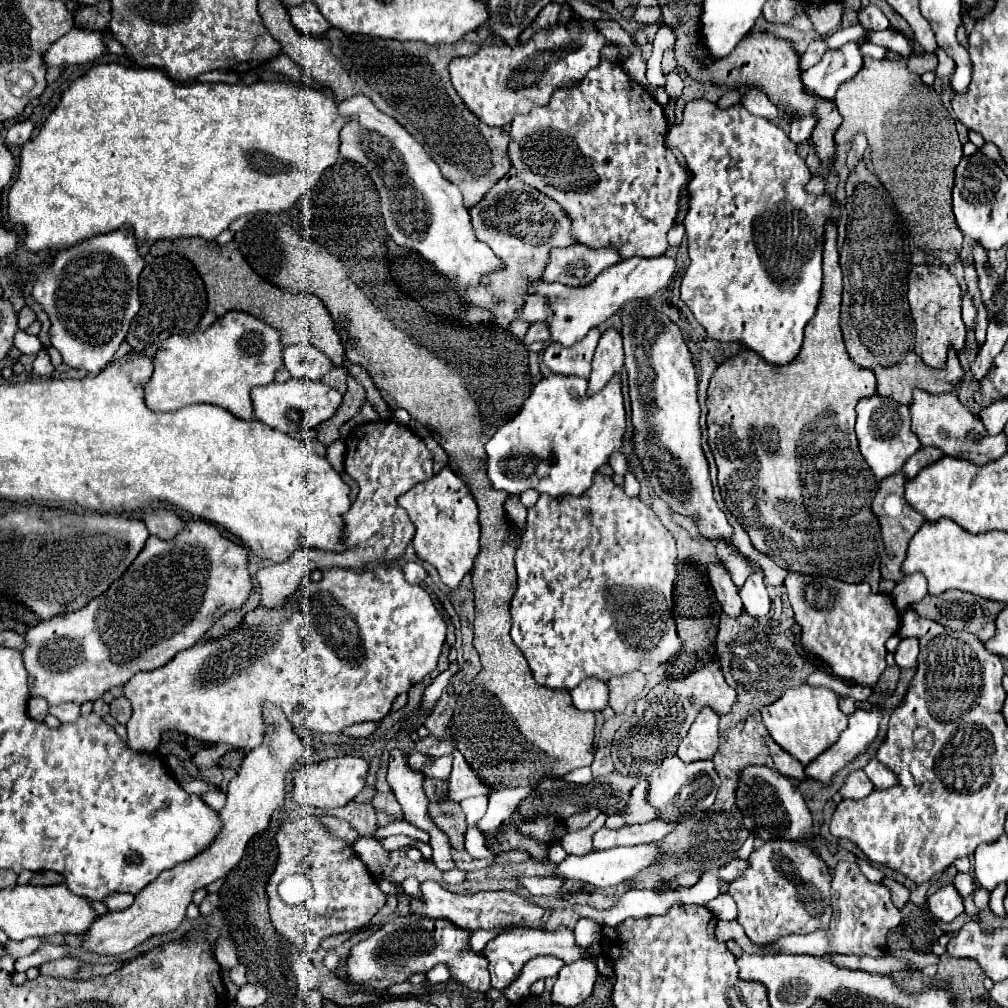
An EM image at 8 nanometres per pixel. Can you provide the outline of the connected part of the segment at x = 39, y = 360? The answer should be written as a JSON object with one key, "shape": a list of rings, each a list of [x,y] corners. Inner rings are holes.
{"shape":[[[40,351],[40,353],[36,355],[36,361],[34,361],[34,373],[40,375],[40,377],[48,377],[52,371],[54,371],[54,367],[52,367],[52,363],[50,363],[48,353]]]}

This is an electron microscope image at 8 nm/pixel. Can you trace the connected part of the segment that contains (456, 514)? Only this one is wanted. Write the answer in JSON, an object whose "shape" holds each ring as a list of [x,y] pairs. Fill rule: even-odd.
{"shape":[[[444,467],[430,481],[418,483],[412,487],[412,491],[402,495],[398,505],[406,509],[410,521],[416,525],[416,535],[412,539],[416,555],[438,569],[444,585],[458,587],[462,577],[472,569],[480,551],[478,507],[468,491],[468,485],[448,467]]]}

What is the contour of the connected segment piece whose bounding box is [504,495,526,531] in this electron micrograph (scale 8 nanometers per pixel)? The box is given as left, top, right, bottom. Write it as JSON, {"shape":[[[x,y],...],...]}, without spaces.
{"shape":[[[510,495],[510,501],[504,507],[508,509],[508,519],[512,519],[516,523],[516,527],[520,531],[524,531],[524,525],[526,525],[526,507],[520,505],[518,495]]]}

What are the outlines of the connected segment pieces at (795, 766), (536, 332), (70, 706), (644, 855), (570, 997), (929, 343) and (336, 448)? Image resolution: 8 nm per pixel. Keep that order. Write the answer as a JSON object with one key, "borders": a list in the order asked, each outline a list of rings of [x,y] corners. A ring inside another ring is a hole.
{"borders":[[[[768,739],[768,751],[770,751],[770,757],[772,757],[772,763],[774,763],[774,769],[786,777],[796,777],[796,779],[806,779],[804,775],[804,767],[800,763],[796,763],[796,759],[792,759],[786,751],[780,751],[780,747],[776,747],[776,743],[772,743]]],[[[532,325],[524,337],[524,345],[532,345],[534,341],[548,341],[548,331],[546,327],[538,327],[538,325]]],[[[62,703],[62,705],[52,705],[50,713],[58,717],[62,723],[74,723],[80,717],[80,705],[76,703]]],[[[638,845],[638,847],[614,847],[608,851],[592,851],[588,855],[568,855],[562,863],[556,865],[556,877],[562,879],[578,879],[582,883],[606,889],[606,887],[616,887],[618,883],[630,879],[636,875],[640,869],[656,861],[662,853],[654,845]]],[[[580,959],[570,965],[564,965],[552,989],[554,1003],[560,1003],[564,1007],[576,1007],[592,993],[596,979],[598,969],[594,961]]],[[[918,265],[912,267],[908,281],[908,303],[916,323],[916,355],[930,367],[944,367],[948,347],[966,347],[966,325],[960,313],[960,287],[946,267],[938,265]],[[960,313],[960,319],[958,315]]],[[[340,441],[340,443],[334,443],[334,445],[330,445],[326,451],[328,451],[328,461],[332,463],[332,467],[334,467],[336,471],[342,471],[342,469],[344,469],[344,463],[342,463],[342,461],[344,461],[344,451],[346,451],[346,449],[344,449],[344,443],[342,443],[342,441]]]]}

